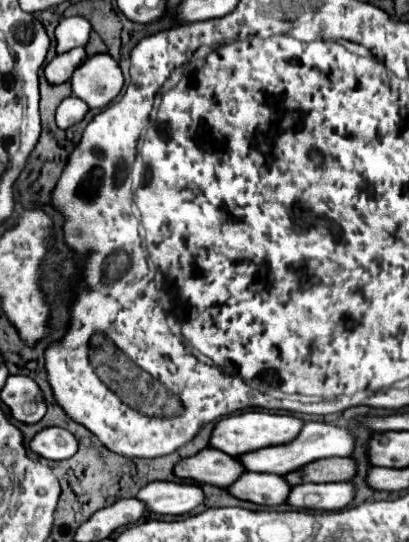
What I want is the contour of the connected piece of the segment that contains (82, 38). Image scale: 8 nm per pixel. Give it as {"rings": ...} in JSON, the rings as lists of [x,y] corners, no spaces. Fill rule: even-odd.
{"rings":[[[81,16],[61,18],[55,28],[57,54],[63,54],[77,46],[85,46],[89,40],[89,32],[91,32],[91,24],[87,24],[87,20],[83,20]]]}

